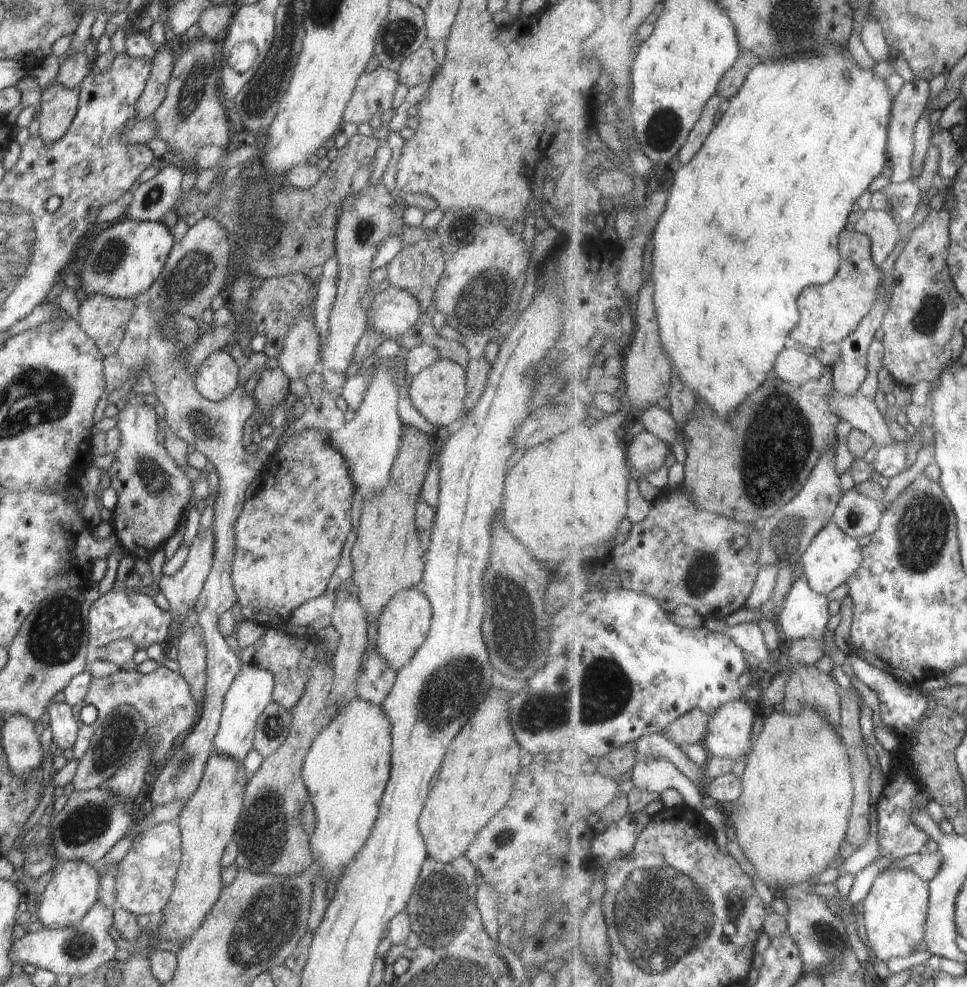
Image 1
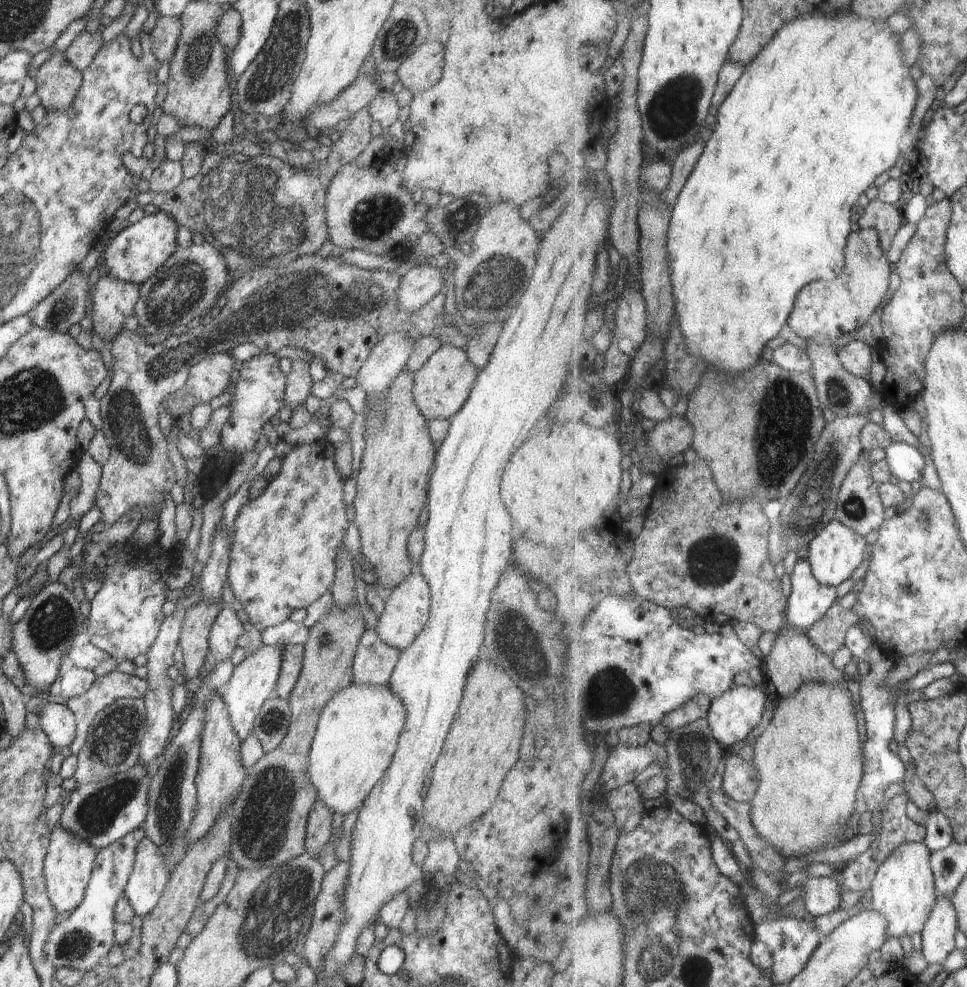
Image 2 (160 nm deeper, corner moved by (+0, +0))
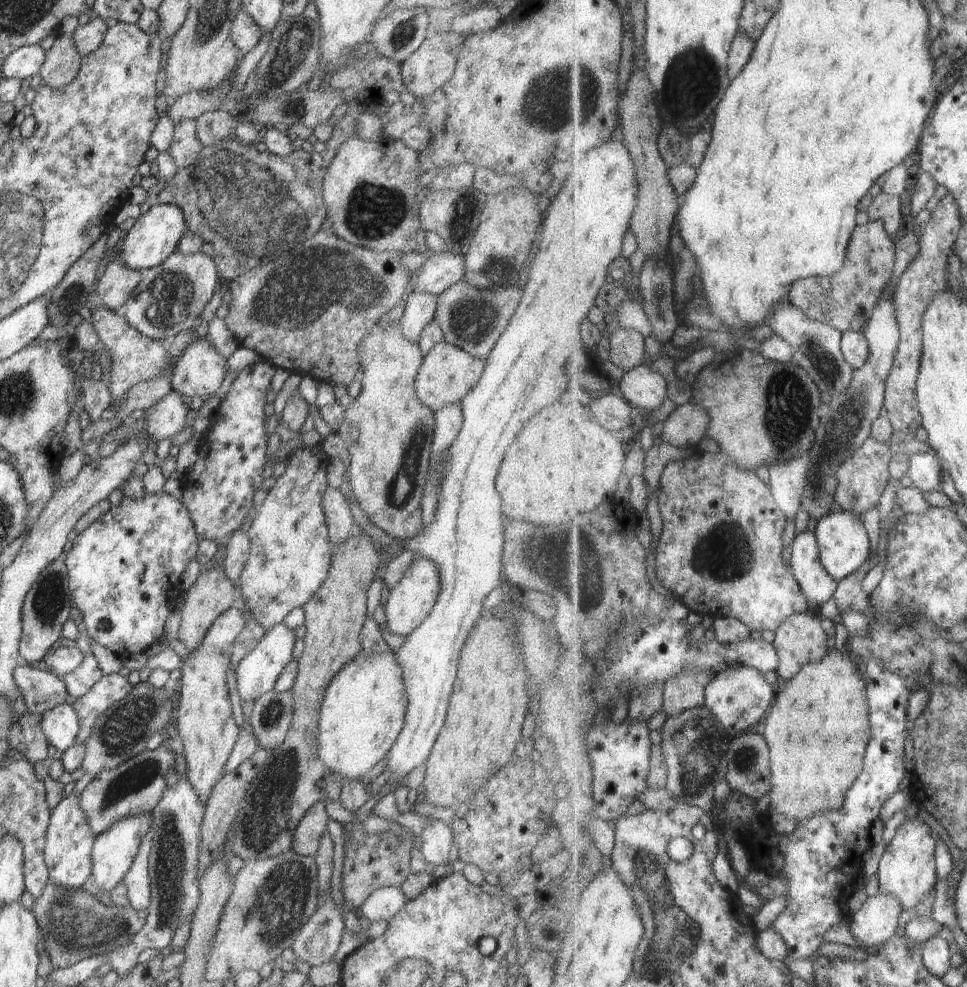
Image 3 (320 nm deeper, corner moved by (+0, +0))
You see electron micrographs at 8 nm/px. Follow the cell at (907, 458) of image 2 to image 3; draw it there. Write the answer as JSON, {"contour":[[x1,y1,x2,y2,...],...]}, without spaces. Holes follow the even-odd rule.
{"contour":[[936,452,912,455,911,467,908,476,914,482,913,486,923,491,942,490,944,482,943,458]]}

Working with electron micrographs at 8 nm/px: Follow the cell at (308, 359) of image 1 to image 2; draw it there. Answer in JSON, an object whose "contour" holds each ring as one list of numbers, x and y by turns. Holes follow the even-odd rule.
{"contour":[[305,360,284,363,287,377,284,402,292,411,298,406,305,406,306,398,311,394,314,382,309,373,309,364]]}

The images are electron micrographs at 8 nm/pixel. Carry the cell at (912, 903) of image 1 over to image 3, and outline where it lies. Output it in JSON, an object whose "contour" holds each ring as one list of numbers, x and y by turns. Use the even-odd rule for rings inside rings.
{"contour":[[922,818,908,819,899,828,895,839,888,845,881,860,879,870,880,892,897,896,905,910,914,912,915,906,923,903,924,898,937,886,939,870,937,867,938,842,932,835,932,828]]}

